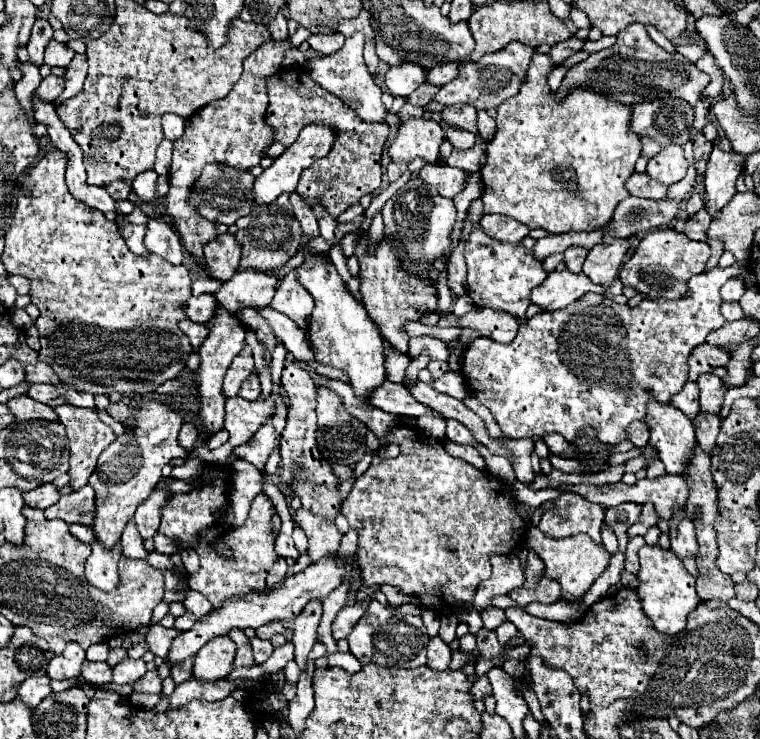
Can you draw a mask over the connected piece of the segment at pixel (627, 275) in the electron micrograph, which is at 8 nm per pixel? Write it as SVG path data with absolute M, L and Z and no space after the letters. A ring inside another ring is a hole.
M674 228L654 230L644 236L636 252L620 268L620 280L624 286L632 286L646 298L678 300L680 296L688 296L688 280L694 274L702 274L706 270L708 258L710 248L706 242L688 240L688 236L682 236L682 232Z

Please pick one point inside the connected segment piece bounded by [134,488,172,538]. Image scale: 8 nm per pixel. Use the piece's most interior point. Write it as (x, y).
(147, 517)

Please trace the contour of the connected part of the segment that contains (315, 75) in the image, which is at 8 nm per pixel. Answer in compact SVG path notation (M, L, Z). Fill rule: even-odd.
M354 34L348 36L344 40L344 46L340 50L336 50L334 54L328 56L318 56L318 58L310 58L306 62L306 70L312 76L312 80L316 84L320 84L324 90L332 92L334 96L338 96L344 104L348 104L348 108L352 108L362 120L368 122L384 122L384 114L386 108L380 102L382 90L380 86L374 82L374 78L370 76L364 58L362 58L362 50L364 50L364 36Z

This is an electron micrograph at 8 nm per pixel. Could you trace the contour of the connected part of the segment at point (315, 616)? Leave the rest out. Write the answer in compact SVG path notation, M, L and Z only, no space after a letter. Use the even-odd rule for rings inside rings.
M312 600L304 612L294 620L294 636L292 642L296 646L296 664L300 668L306 666L306 656L316 642L316 630L322 618L322 600Z

